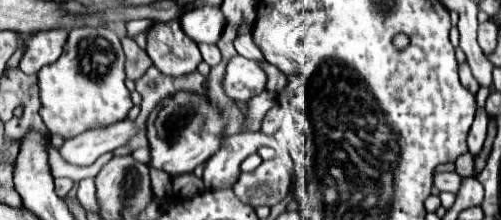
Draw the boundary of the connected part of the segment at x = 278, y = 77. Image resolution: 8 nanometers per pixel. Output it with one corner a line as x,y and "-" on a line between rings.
267,65
265,67
265,71
269,69
269,91
273,91
273,93
279,93
283,87
285,87
285,83
287,83
287,77
284,73
279,71
279,69
275,69
273,65

